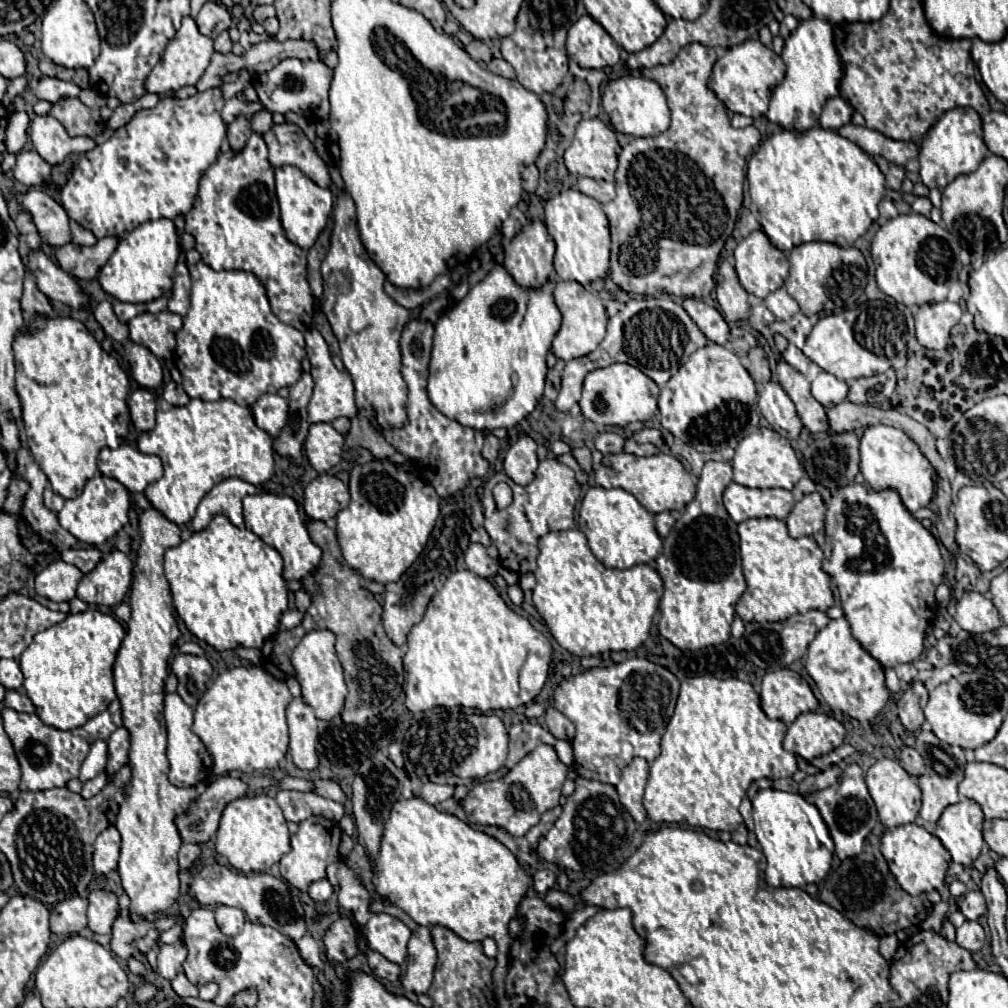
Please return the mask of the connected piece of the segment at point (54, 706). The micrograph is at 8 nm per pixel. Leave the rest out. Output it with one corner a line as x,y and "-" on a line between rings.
85,610
69,614
61,624
39,632
21,654
19,666
25,676
23,688
37,708
37,716
57,730
83,726
91,716
103,712
117,696
113,688
113,662
123,642
123,626
109,614

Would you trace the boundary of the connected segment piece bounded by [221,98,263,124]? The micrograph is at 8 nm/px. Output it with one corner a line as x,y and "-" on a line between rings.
231,98
231,100
225,102
225,106
223,106
223,110
221,110
221,116
223,116
223,122
225,122
225,124
231,124
231,122
235,120
235,116
245,114
247,118
251,118
251,114
255,114
255,112
261,110
261,108
263,108
263,106
261,106
259,102
249,102
249,104
245,104
245,102
237,100
237,98

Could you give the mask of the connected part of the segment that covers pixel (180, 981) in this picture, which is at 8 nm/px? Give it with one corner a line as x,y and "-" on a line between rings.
179,972
179,974
175,976
175,980
171,980
171,986
173,986
173,990
175,990
179,996
183,996
183,998
185,998
185,996
197,996
197,986
191,984
183,972

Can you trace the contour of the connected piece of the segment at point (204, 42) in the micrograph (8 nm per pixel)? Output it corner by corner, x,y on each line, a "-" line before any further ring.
185,18
181,28
177,30
175,38
169,42
163,58
159,60
159,64
151,70
151,74
147,76
145,80
145,90
147,92
153,92
153,94
167,94
167,92
175,92
183,86
195,86
199,82
199,78
203,76
205,68
209,66
209,60
211,60
211,54
213,54
213,40
203,36
199,30
197,30
197,24
193,18

